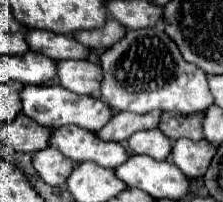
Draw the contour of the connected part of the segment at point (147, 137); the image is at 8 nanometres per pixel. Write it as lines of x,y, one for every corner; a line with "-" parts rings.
150,129
150,131
138,131
138,133
134,133
126,141
126,145
128,145
130,153
150,155
154,159
168,159
170,157
170,145
172,145
172,141
164,133
158,133
158,129

